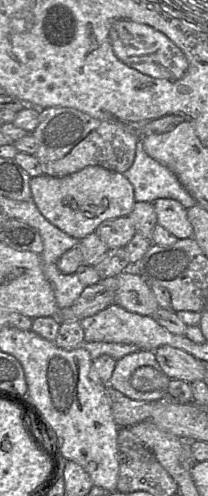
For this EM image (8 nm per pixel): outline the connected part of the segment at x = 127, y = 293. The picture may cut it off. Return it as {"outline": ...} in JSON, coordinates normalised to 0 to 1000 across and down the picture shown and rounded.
{"outline":[[[591,546],[563,558],[548,611],[688,637],[726,637],[769,619],[721,575],[668,552]]]}

